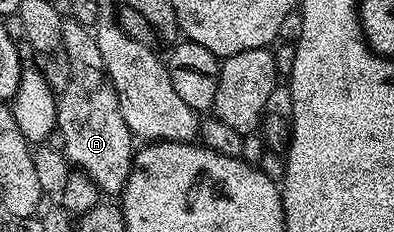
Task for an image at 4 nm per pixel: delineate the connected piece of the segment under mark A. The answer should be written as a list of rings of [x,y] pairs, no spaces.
[[[72,18],[66,19],[60,51],[65,52],[67,62],[71,62],[71,82],[67,90],[59,93],[57,101],[56,131],[59,136],[61,134],[61,140],[65,143],[63,153],[74,169],[85,172],[91,178],[91,182],[95,182],[98,193],[120,194],[125,189],[130,170],[133,169],[135,137],[127,122],[123,122],[123,110],[119,110],[115,86],[107,74],[107,66],[103,66],[103,57],[99,55],[96,35],[86,25],[79,24]]]

